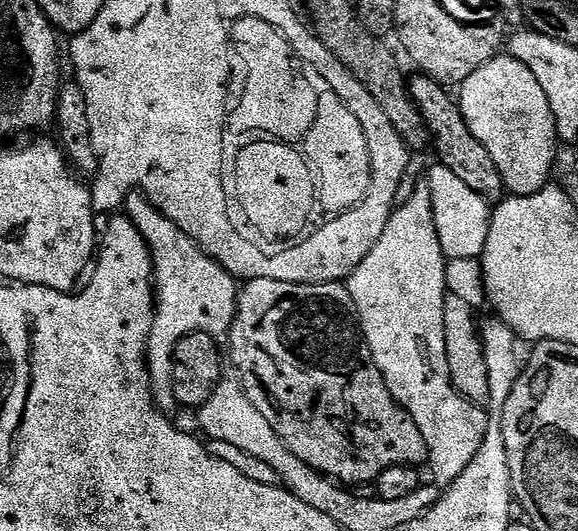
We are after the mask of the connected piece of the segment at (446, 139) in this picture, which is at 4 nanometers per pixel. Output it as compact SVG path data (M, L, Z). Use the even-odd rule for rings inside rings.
M421 73L415 74L409 80L410 95L418 106L426 125L430 129L433 144L437 147L440 163L456 176L460 177L469 188L473 189L480 197L489 201L502 201L507 198L508 190L505 179L501 176L500 169L492 159L492 154L469 131L469 125L462 116L459 100L449 95L447 88L435 79Z

